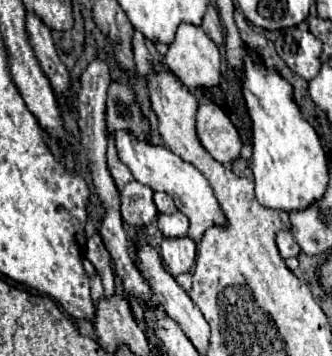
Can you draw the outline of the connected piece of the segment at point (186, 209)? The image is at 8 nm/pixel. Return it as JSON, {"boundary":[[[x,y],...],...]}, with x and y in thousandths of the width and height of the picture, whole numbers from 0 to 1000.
{"boundary":[[[343,368],[337,379],[349,396],[355,447],[398,480],[404,503],[434,520],[452,520],[464,537],[506,542],[524,559],[536,593],[548,593],[572,615],[566,666],[584,683],[596,683],[608,671],[608,654],[620,649],[620,638],[633,638],[645,626],[675,626],[675,604],[657,581],[657,565],[651,565],[627,508],[578,458],[542,447],[530,430],[518,430],[494,407],[464,407],[446,390],[410,390],[410,379],[398,379],[398,368]]]}

